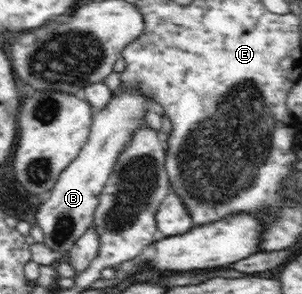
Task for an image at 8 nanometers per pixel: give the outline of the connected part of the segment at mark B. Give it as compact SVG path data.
M136 91L132 93L122 93L122 95L112 95L114 99L108 101L108 107L93 112L93 122L86 143L82 146L81 152L74 158L74 161L66 167L65 171L60 173L58 181L50 190L50 198L43 200L40 207L36 210L35 218L37 226L44 232L43 245L52 248L56 252L70 252L76 241L84 235L85 231L93 226L93 215L98 205L98 196L108 177L116 171L116 163L120 159L120 155L130 145L130 133L140 127L144 123L144 113L146 113L146 105L150 103L150 99L140 97Z

